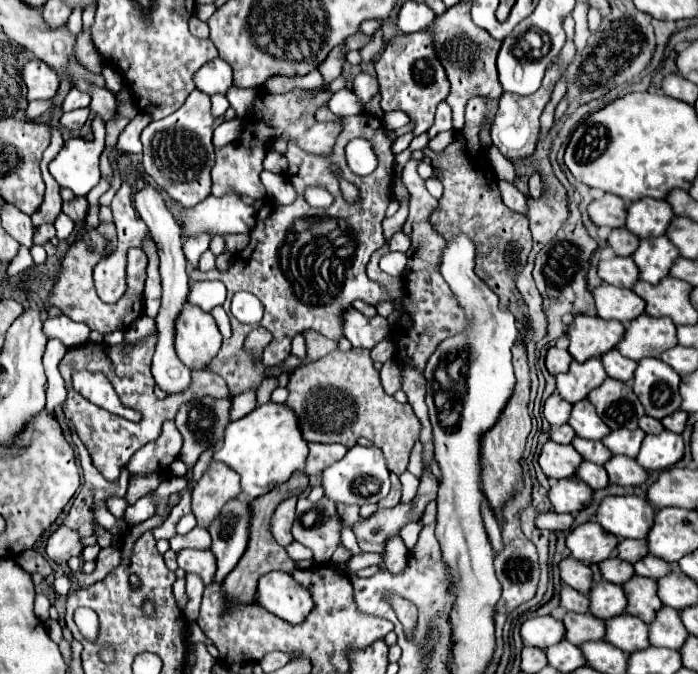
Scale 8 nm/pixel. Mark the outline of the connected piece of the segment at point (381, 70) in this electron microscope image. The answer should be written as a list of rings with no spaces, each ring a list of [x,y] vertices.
[[[422,30],[414,34],[394,36],[386,48],[380,52],[374,67],[376,78],[380,82],[380,106],[384,113],[402,110],[414,124],[414,134],[428,132],[434,122],[436,106],[448,96],[448,76],[436,56],[432,32]]]

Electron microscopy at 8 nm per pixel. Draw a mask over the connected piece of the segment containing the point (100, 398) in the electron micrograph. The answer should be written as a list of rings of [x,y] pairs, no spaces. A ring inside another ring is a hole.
[[[78,372],[74,374],[74,388],[88,398],[90,402],[96,402],[98,406],[106,406],[110,412],[124,416],[130,422],[138,422],[142,416],[136,410],[130,410],[120,404],[112,384],[106,380],[104,374],[92,374],[92,372]]]

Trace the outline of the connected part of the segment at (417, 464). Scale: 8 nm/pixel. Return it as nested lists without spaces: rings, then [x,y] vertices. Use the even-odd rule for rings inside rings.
[[[416,442],[414,448],[412,448],[412,452],[410,452],[408,470],[410,470],[414,476],[418,476],[418,478],[420,478],[420,474],[422,474],[422,444],[420,444],[420,442]]]

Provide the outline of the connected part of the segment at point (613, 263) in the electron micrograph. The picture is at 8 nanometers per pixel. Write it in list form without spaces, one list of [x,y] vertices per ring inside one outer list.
[[[612,258],[608,262],[598,264],[598,276],[612,284],[622,288],[632,288],[638,282],[638,266],[632,258]]]

